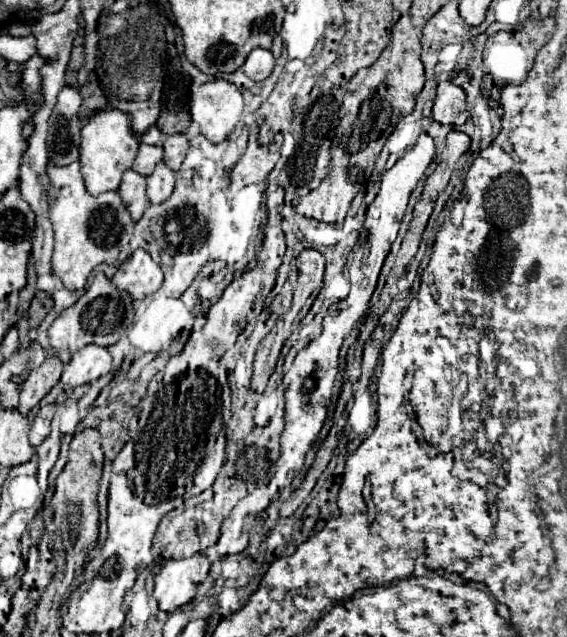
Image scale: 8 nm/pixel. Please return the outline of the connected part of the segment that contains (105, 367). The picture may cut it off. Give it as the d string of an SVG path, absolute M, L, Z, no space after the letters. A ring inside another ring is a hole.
M87 345L73 355L71 363L63 369L61 381L77 387L97 381L101 375L109 373L109 369L111 369L109 351L99 345Z

